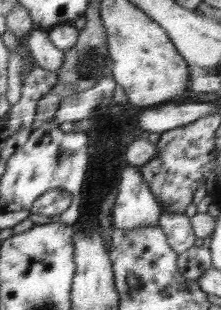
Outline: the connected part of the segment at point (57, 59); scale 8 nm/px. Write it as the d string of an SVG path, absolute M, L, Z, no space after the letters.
M33 29L28 34L26 47L29 47L29 55L40 68L52 70L57 73L64 61L65 52L56 49L50 42L47 30Z

